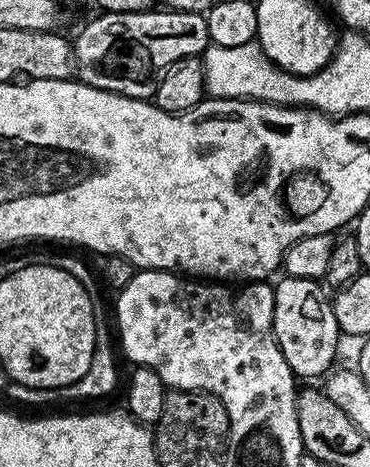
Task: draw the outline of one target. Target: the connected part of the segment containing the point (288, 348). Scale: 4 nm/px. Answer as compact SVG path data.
M284 277L281 280L274 287L272 334L276 336L282 357L286 357L286 365L290 365L293 375L301 380L308 379L304 381L319 380L333 370L336 346L342 340L329 292L314 279Z

